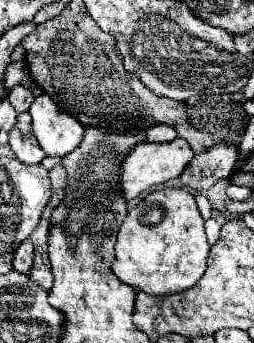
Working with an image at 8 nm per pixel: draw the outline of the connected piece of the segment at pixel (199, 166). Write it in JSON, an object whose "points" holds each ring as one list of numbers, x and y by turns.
{"points":[[216,144,202,154,196,154,180,180,184,186,194,190,208,190,216,180,228,178,238,156,238,146]]}

